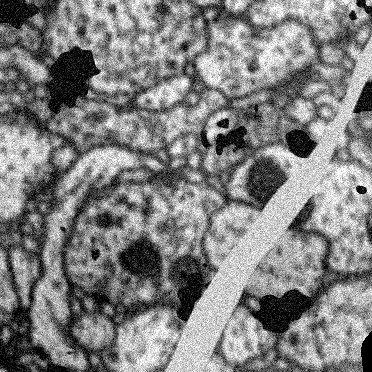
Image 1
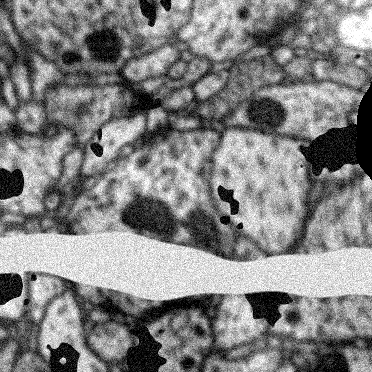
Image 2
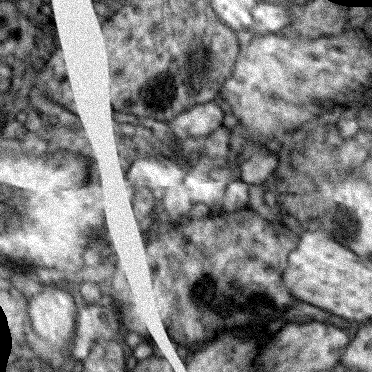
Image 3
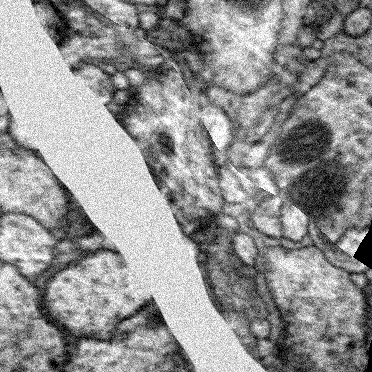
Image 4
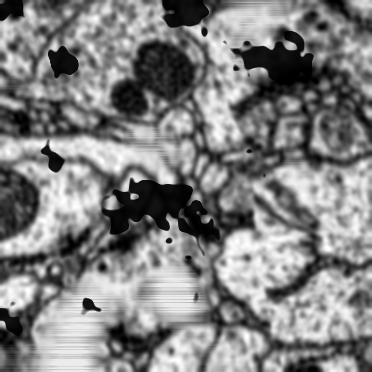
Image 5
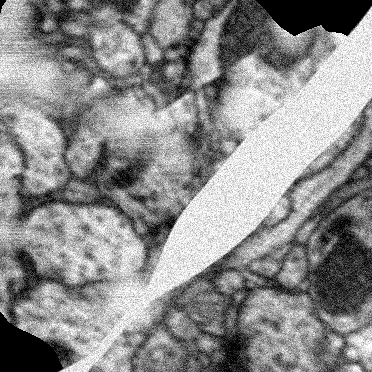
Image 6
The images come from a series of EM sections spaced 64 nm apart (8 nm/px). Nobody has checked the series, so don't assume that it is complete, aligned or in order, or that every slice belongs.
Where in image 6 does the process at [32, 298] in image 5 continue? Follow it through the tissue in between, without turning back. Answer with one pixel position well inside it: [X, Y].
[173, 18]

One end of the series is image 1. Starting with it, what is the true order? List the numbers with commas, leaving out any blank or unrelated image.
1, 2, 3, 4, 5, 6

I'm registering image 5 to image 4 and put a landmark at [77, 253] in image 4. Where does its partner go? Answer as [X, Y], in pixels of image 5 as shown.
[230, 305]

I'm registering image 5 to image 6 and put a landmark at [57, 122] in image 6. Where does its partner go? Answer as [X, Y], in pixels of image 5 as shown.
[152, 351]

